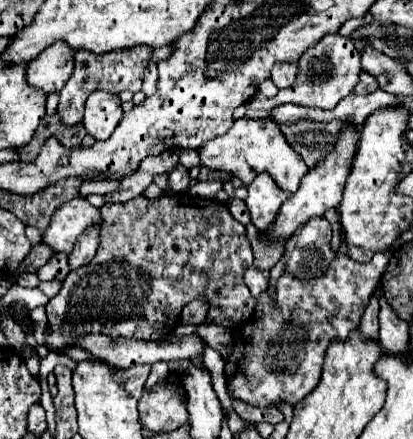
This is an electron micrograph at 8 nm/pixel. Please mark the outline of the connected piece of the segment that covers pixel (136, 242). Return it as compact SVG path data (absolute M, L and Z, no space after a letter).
M171 192L155 200L139 196L129 202L107 202L101 206L101 216L101 246L95 258L87 266L69 272L59 294L45 306L49 318L49 338L45 344L49 350L53 346L53 336L61 336L61 344L71 346L75 336L87 332L103 332L111 338L165 338L177 328L183 306L201 296L209 304L205 324L235 328L253 316L255 300L243 280L245 270L253 262L253 250L245 226L229 214L225 202L191 196L187 192Z

